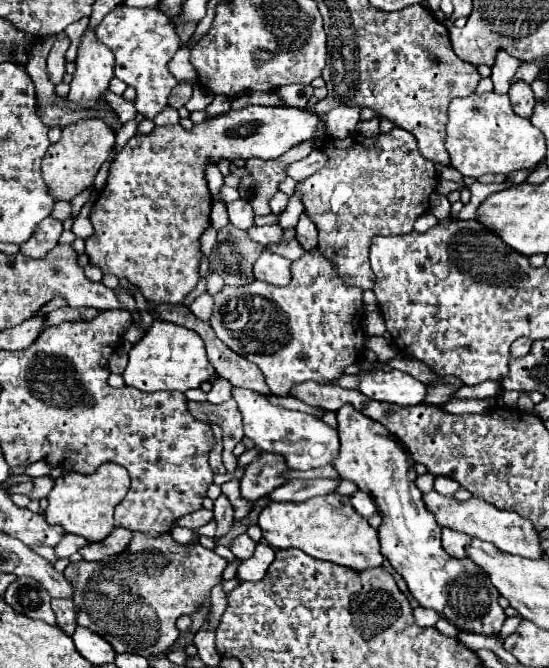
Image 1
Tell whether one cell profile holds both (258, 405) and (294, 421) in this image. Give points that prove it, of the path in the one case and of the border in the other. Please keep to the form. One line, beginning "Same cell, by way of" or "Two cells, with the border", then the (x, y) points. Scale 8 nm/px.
Same cell, by way of (276, 417)

